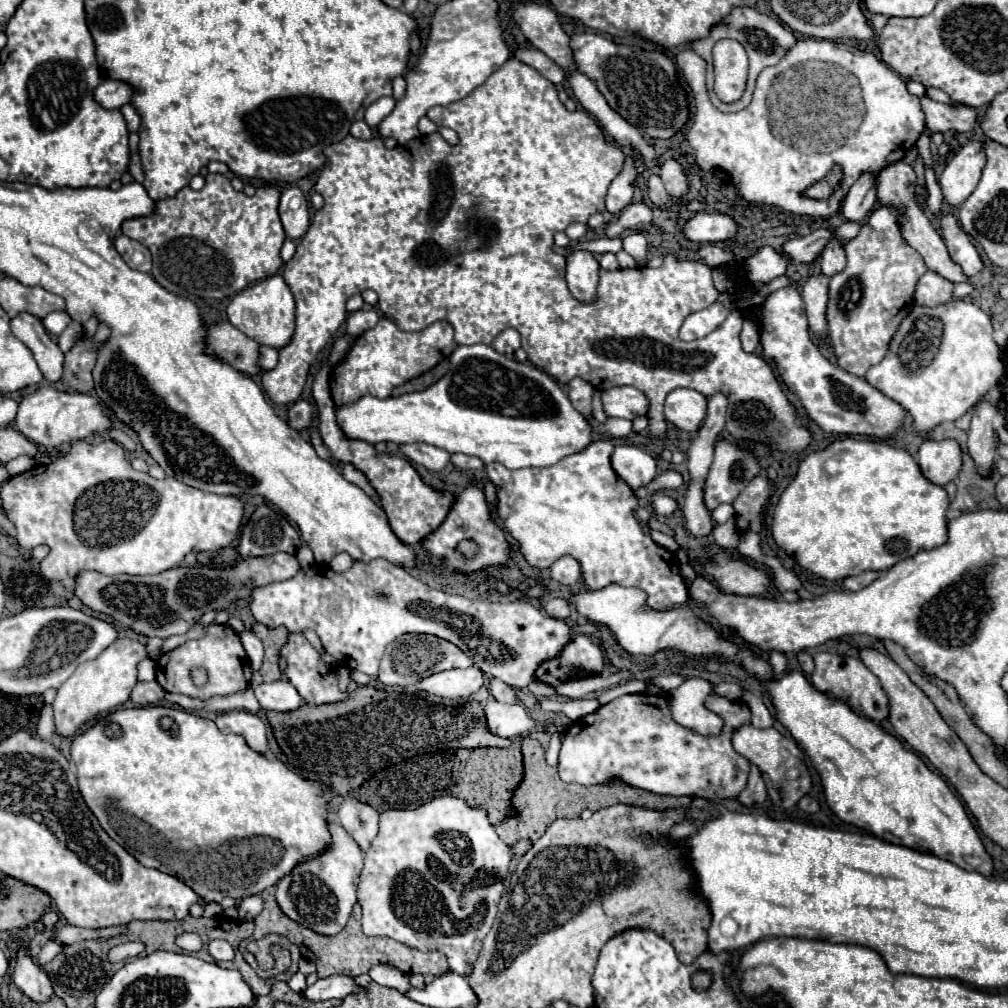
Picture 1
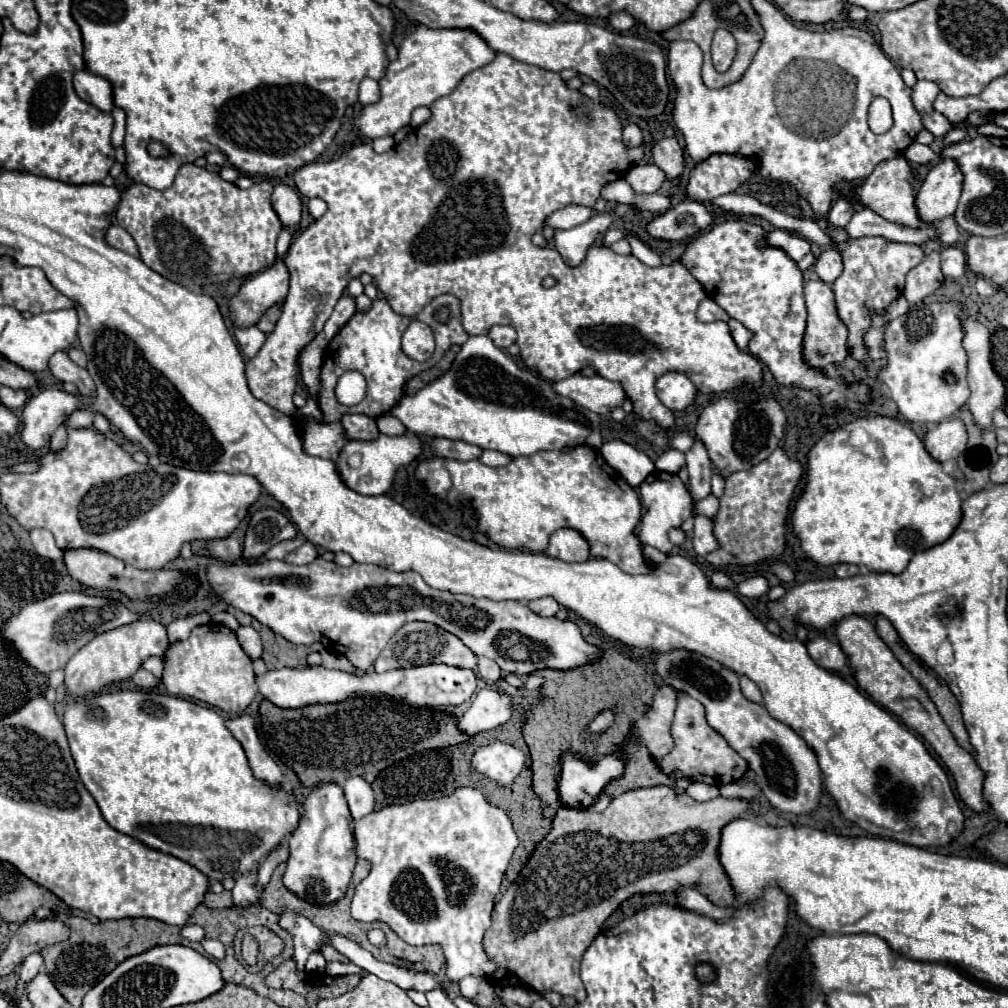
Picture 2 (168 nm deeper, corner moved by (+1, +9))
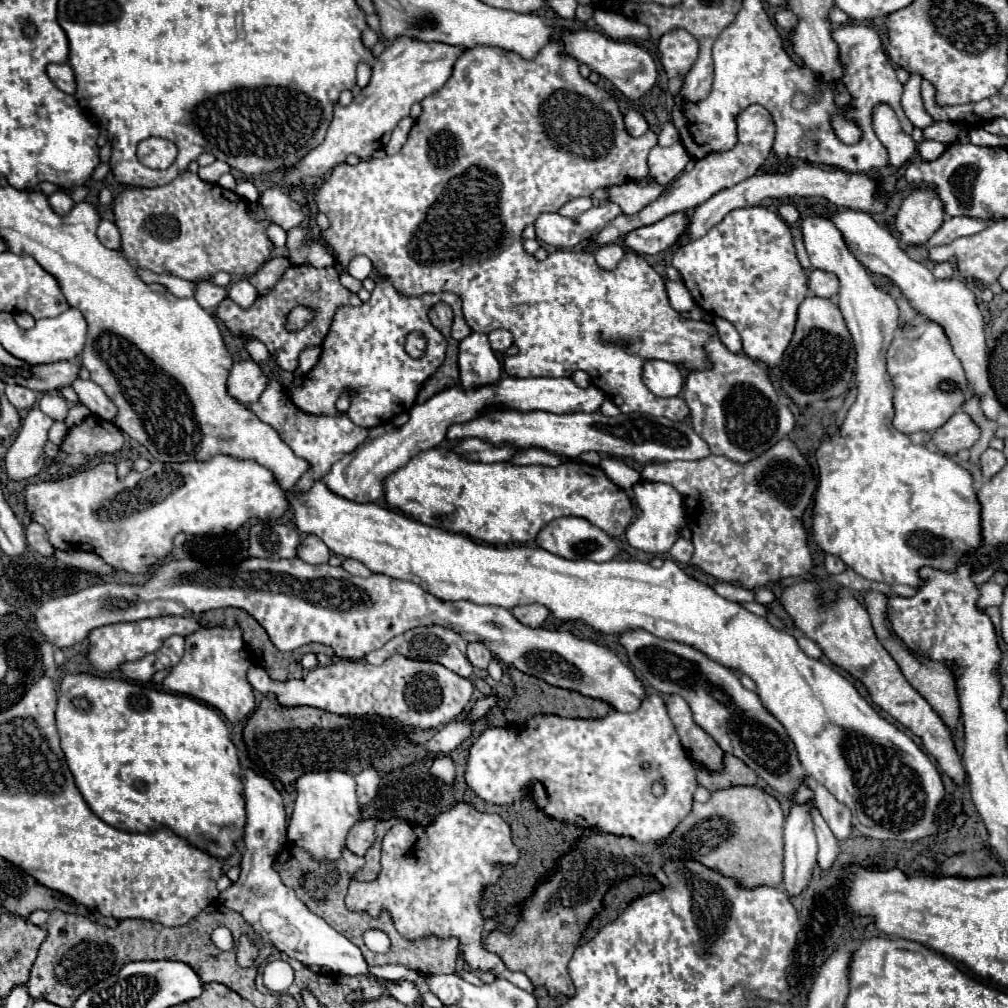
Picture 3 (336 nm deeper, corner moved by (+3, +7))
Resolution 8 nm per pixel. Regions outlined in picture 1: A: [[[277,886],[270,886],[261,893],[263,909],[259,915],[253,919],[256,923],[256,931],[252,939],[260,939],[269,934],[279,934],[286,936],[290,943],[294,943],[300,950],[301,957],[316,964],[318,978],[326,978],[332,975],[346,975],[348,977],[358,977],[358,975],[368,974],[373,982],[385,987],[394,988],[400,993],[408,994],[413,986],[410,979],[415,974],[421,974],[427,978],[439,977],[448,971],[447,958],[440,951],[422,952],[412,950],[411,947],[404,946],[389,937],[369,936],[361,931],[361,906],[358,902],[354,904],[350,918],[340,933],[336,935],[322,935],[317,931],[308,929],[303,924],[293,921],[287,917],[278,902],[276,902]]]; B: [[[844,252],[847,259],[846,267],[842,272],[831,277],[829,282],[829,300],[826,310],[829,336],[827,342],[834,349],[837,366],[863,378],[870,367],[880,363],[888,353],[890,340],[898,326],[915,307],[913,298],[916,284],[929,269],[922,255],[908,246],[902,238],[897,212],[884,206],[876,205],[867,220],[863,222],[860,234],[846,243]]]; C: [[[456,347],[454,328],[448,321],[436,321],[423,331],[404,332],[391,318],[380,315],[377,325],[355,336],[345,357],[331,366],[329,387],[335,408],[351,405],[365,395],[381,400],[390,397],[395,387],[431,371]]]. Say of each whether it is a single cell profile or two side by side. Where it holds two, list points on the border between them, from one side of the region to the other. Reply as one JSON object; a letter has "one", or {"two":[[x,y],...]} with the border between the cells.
{"A":{"two":[[366,973],[375,964],[386,962],[411,976]]},"B":"one","C":"one"}

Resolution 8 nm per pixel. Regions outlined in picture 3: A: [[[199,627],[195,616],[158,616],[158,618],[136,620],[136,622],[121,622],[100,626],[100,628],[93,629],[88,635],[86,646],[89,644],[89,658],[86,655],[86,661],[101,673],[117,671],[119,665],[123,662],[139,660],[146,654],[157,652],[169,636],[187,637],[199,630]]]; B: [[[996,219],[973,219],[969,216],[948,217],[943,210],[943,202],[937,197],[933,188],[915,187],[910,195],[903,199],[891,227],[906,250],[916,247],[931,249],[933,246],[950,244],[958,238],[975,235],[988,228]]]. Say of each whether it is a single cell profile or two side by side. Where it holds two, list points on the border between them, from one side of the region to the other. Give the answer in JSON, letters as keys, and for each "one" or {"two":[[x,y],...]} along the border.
{"A":"one","B":{"two":[[947,216],[935,231],[922,246]]}}

